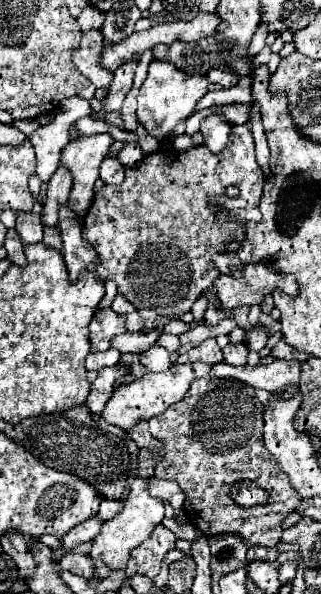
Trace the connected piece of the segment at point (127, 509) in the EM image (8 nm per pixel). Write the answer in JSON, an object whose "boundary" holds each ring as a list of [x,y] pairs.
{"boundary":[[[142,477],[134,479],[134,483],[130,487],[130,493],[126,497],[128,503],[124,503],[122,511],[116,517],[112,517],[110,521],[106,521],[102,525],[100,533],[94,537],[90,557],[96,561],[96,573],[94,573],[96,577],[106,577],[112,571],[124,569],[126,561],[130,559],[130,551],[134,547],[138,547],[142,541],[146,541],[146,537],[150,537],[154,527],[162,523],[162,519],[164,519],[164,501],[158,501],[156,497],[152,497],[146,489],[146,483],[148,483],[148,479],[142,479]]]}

